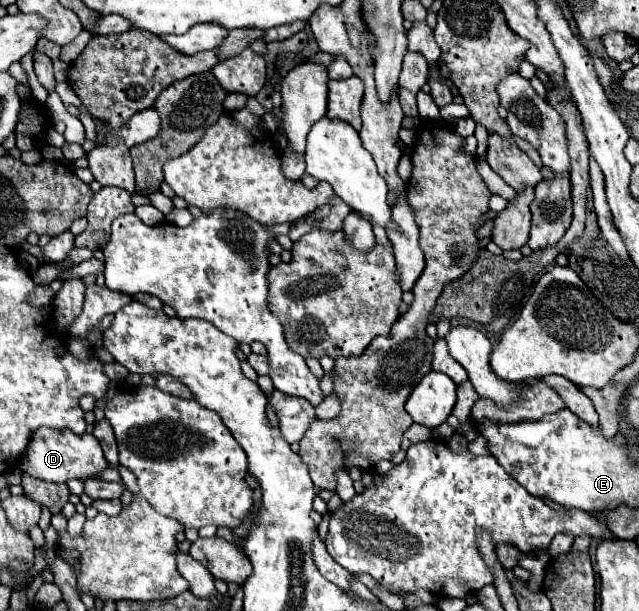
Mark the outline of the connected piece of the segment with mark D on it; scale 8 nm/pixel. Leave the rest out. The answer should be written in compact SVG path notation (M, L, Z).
M41 427L39 431L35 431L35 435L31 435L31 443L27 445L27 451L23 451L19 463L19 469L23 473L53 483L67 483L69 479L89 479L107 467L109 465L103 459L99 441L91 433L83 433L79 437L73 431L49 429L49 427Z

